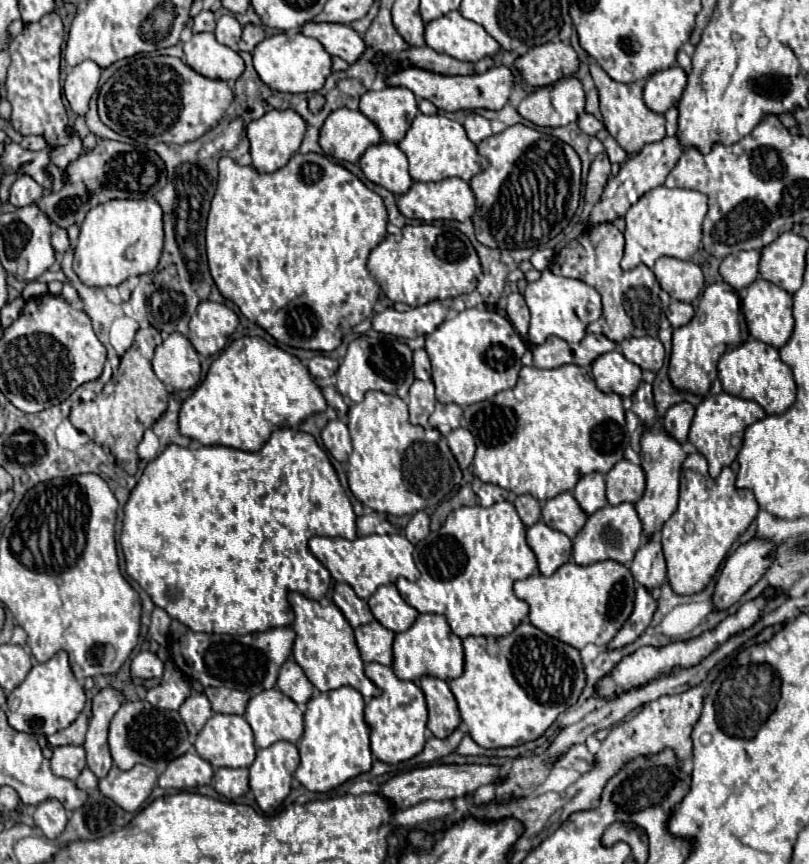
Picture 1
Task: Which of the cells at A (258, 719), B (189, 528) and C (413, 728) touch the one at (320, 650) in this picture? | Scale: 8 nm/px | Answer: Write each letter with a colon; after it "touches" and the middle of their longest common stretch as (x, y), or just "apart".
A: apart
B: touches (300, 593)
C: touches (370, 681)

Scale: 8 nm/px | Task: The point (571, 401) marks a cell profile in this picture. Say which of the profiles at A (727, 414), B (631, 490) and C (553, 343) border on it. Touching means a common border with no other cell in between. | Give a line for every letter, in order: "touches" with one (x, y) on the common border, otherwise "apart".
A: apart
B: touches (613, 465)
C: touches (551, 368)

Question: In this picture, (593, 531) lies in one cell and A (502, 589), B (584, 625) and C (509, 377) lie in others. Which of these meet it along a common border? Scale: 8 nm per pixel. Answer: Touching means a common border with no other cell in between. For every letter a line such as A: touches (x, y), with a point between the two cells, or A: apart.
A: apart
B: touches (598, 561)
C: apart

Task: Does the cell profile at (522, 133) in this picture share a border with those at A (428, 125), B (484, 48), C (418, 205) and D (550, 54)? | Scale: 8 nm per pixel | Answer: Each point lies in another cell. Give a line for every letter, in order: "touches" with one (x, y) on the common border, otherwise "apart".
A: touches (482, 157)
B: apart
C: touches (474, 200)
D: apart

